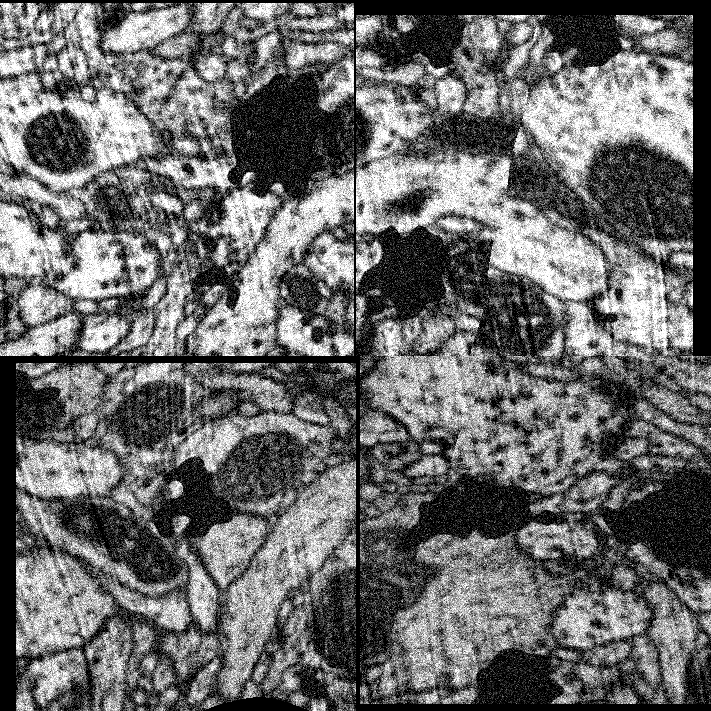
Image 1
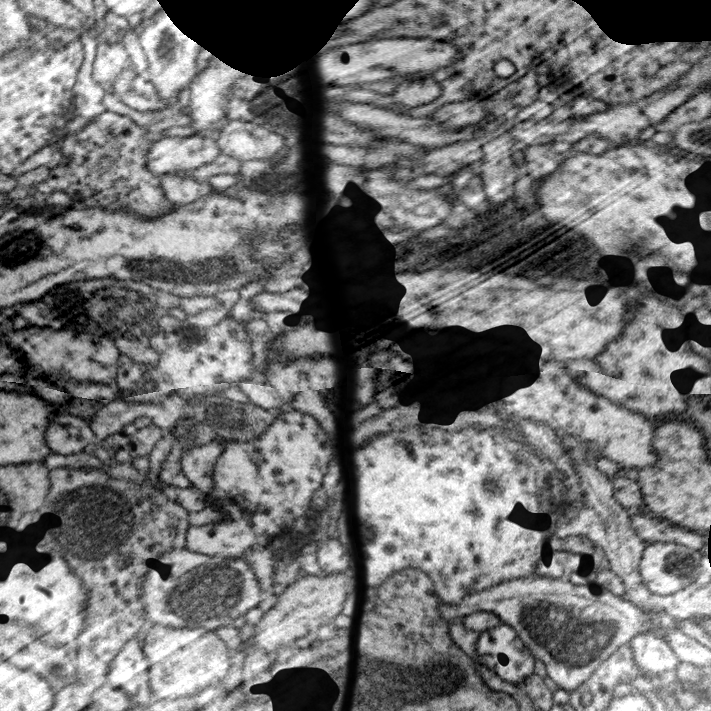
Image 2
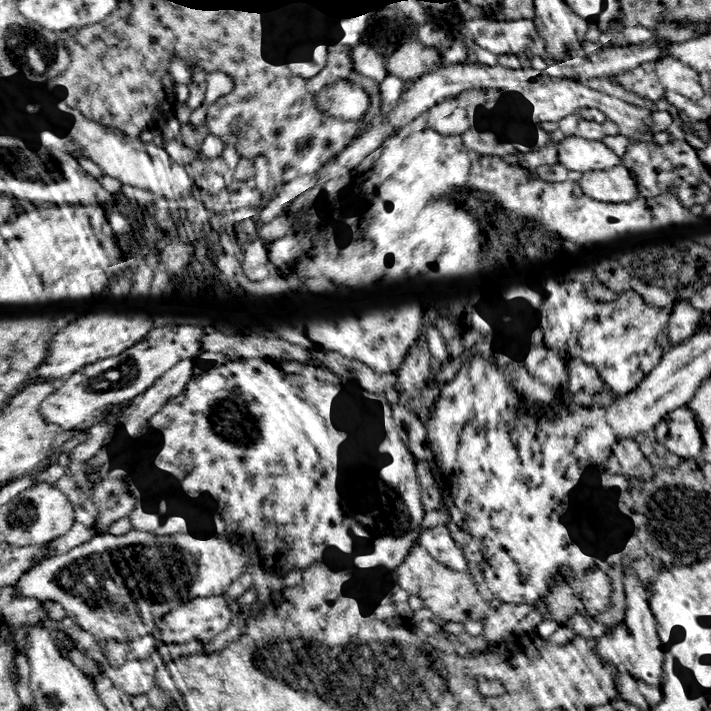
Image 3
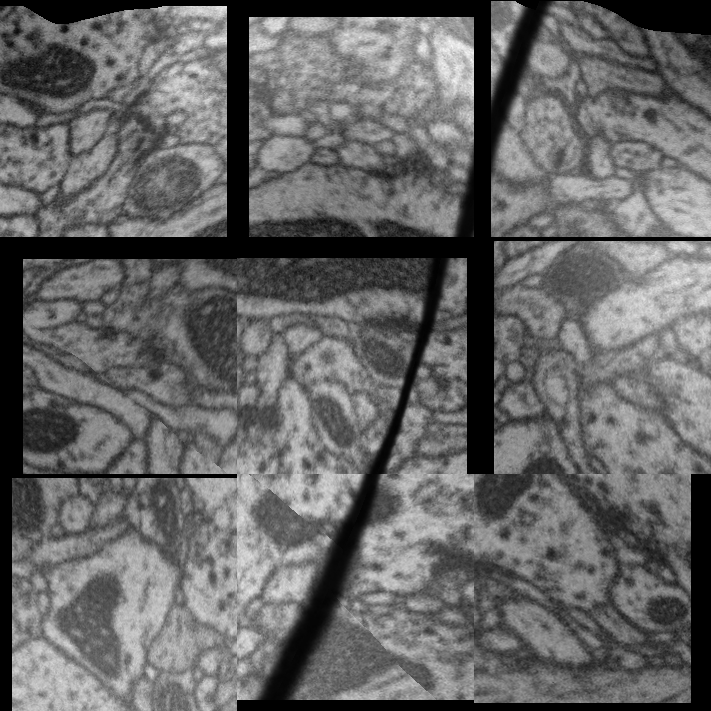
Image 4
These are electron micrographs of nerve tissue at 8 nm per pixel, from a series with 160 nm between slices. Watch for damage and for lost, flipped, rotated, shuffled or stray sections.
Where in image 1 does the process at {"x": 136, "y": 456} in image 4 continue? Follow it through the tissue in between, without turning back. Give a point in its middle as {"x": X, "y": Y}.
{"x": 99, "y": 333}

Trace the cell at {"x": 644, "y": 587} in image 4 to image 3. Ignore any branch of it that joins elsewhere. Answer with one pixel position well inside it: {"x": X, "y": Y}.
{"x": 36, "y": 517}

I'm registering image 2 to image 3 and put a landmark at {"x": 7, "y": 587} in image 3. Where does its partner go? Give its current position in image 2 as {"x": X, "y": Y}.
{"x": 672, "y": 627}

